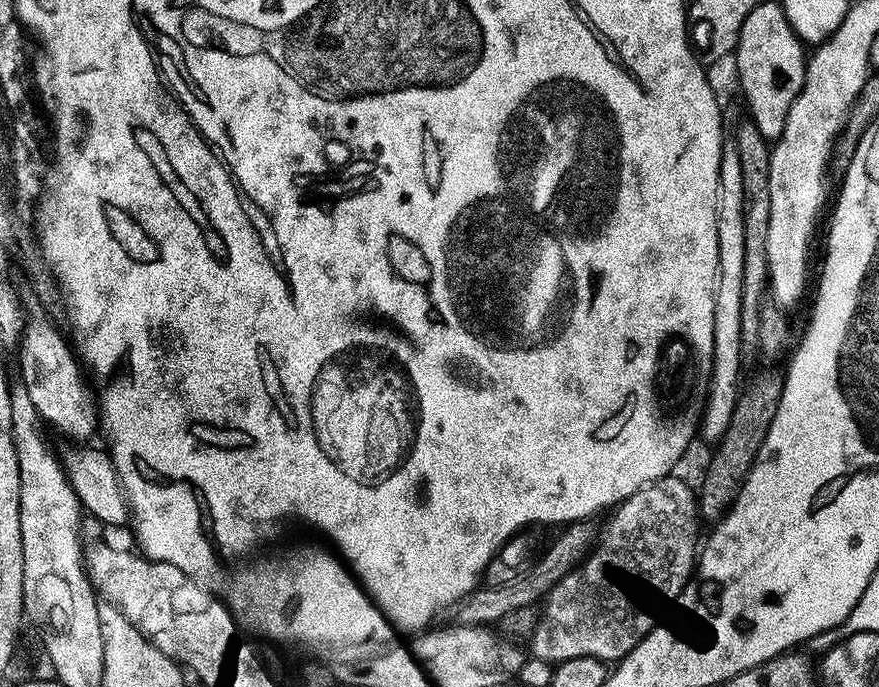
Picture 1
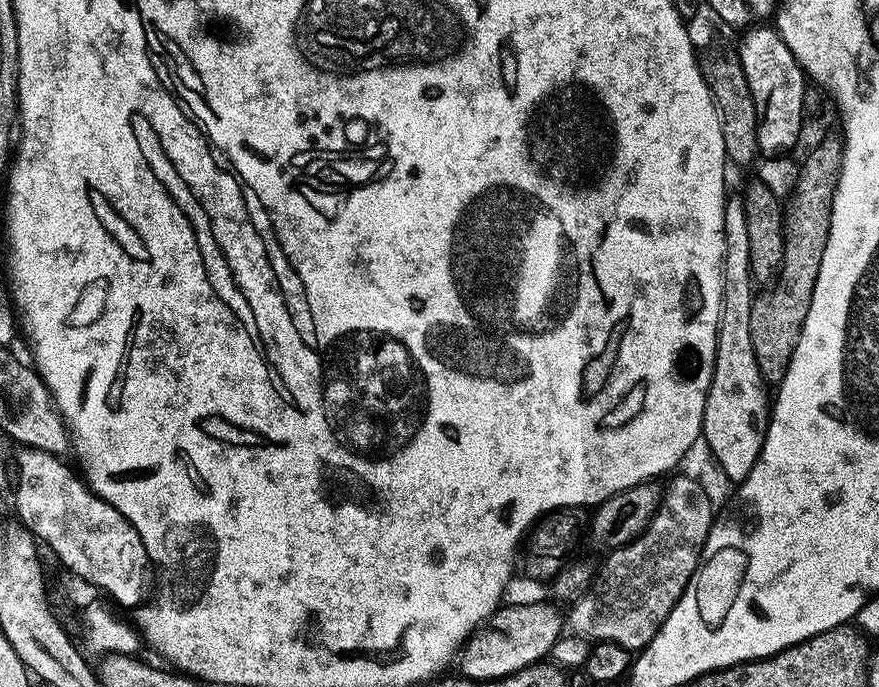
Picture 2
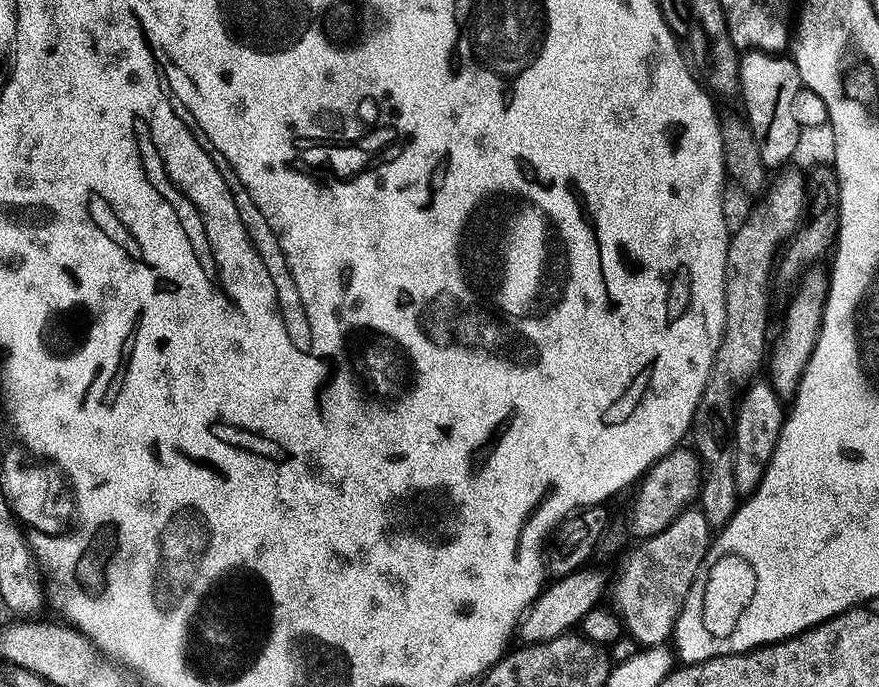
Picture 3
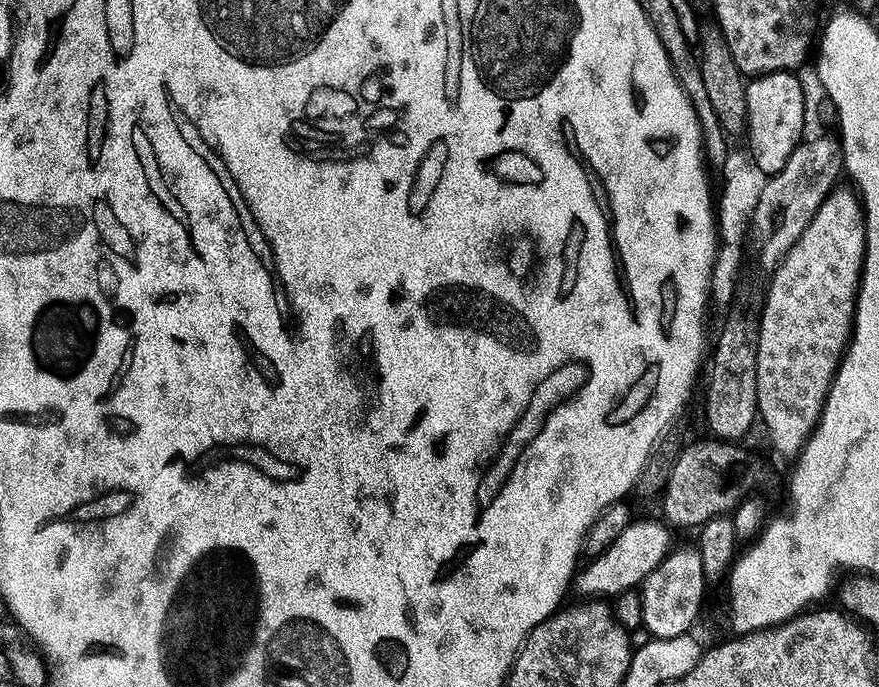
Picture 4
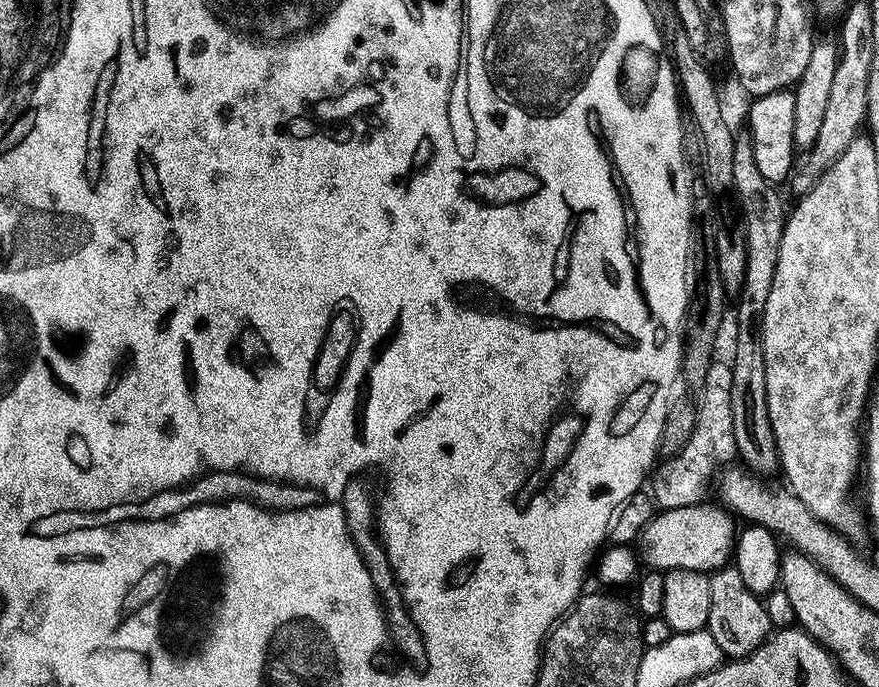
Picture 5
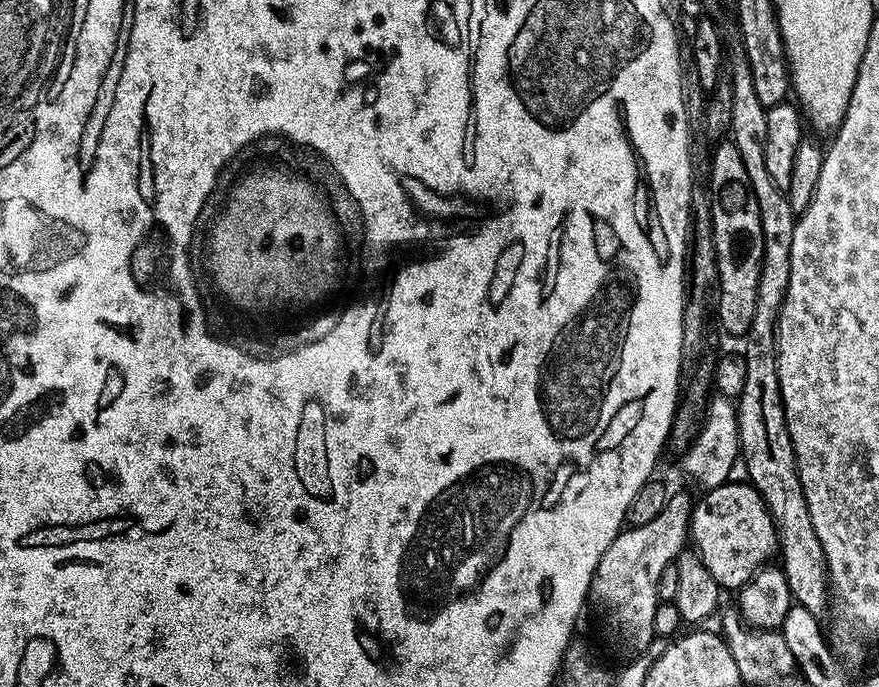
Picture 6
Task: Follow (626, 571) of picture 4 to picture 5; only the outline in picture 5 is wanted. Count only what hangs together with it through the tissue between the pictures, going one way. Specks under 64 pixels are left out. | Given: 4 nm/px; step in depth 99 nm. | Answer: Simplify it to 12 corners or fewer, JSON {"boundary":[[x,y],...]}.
{"boundary":[[716,502],[657,511],[638,537],[652,570],[712,574],[738,524]]}

